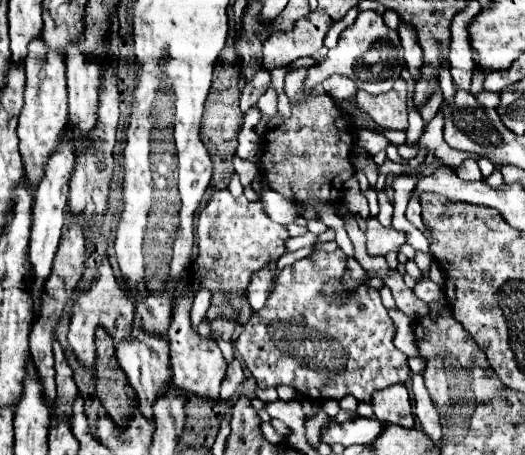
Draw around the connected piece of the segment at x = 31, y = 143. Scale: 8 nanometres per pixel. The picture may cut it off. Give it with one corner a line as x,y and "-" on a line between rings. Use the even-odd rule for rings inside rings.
42,40
30,44
30,54
26,56
26,88
24,88
24,108
18,122
20,156
26,170
26,188
30,194
36,192
40,180
44,178
44,166
54,154
62,130
66,126
68,94
66,94
66,64
62,54
46,50

